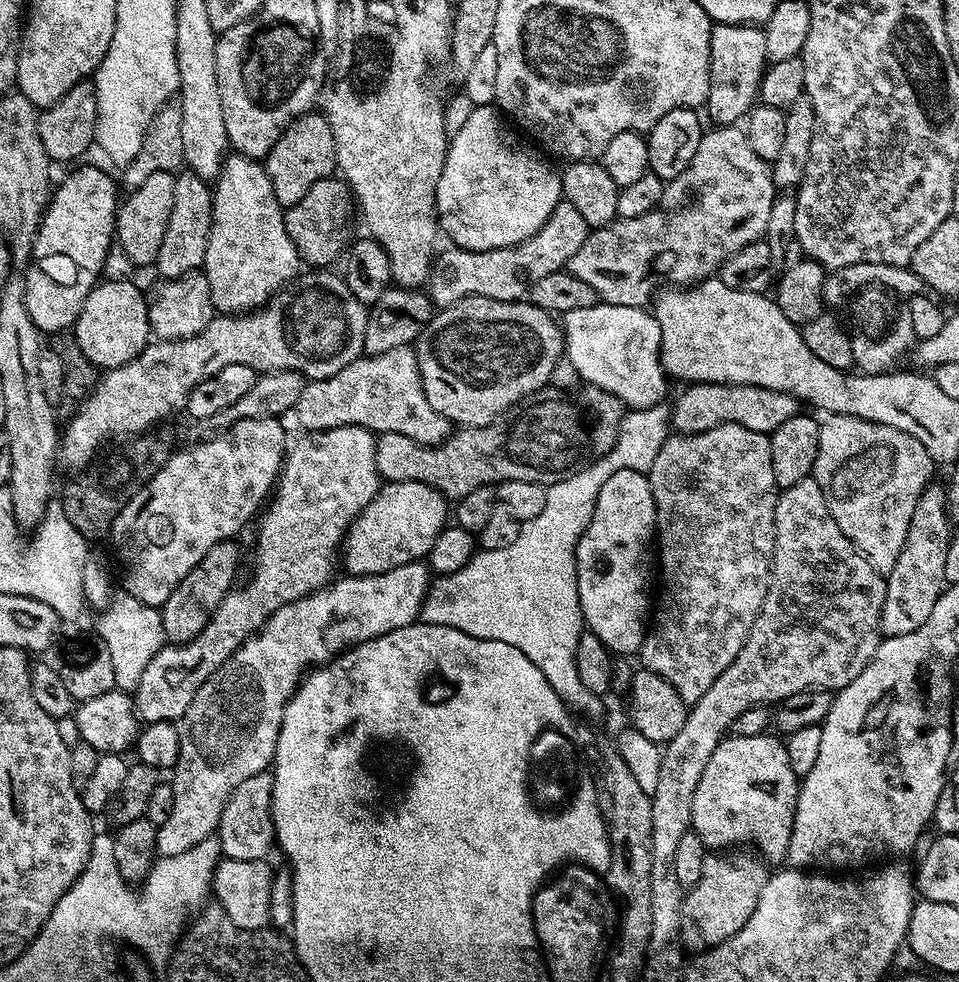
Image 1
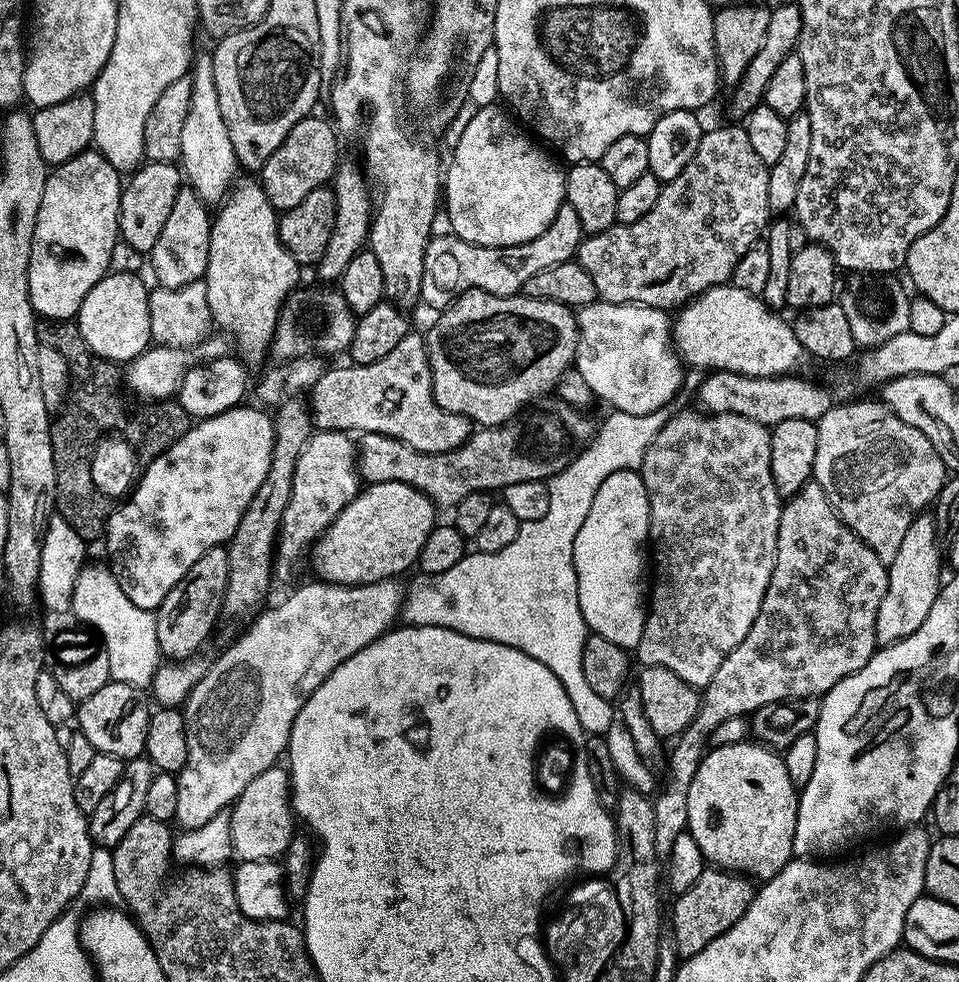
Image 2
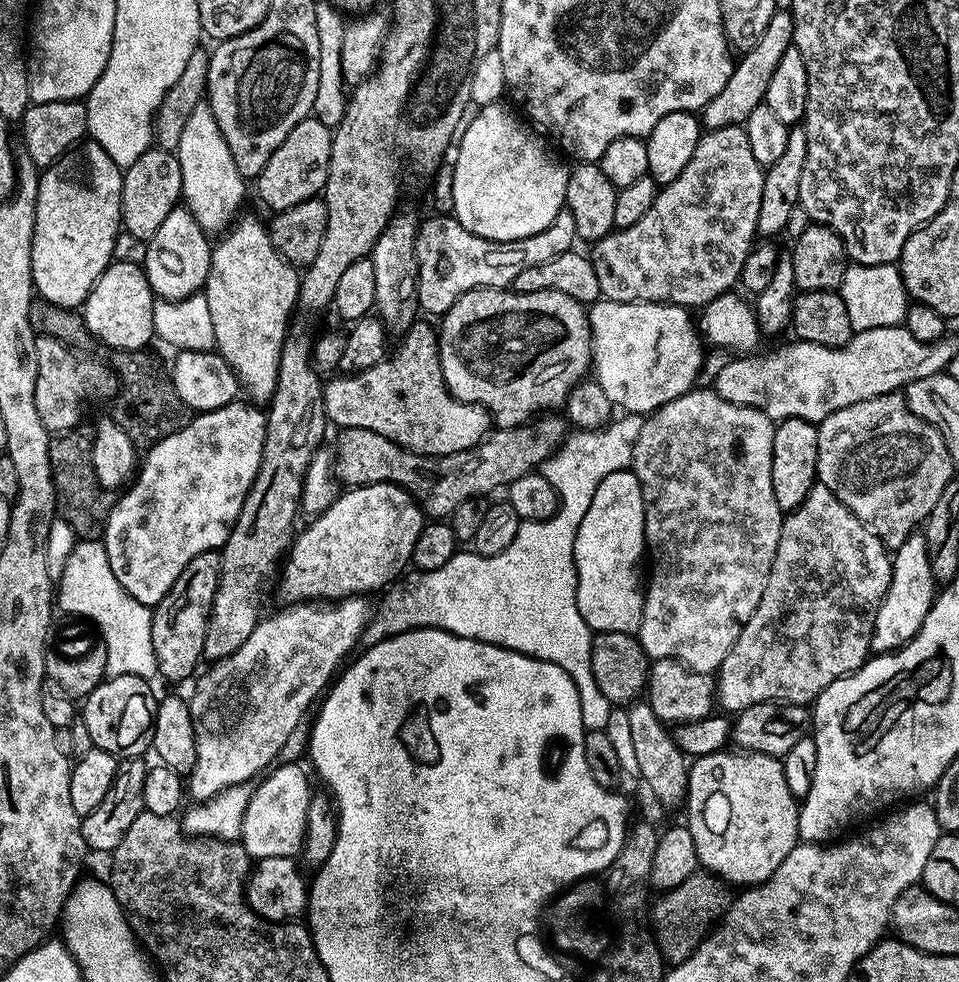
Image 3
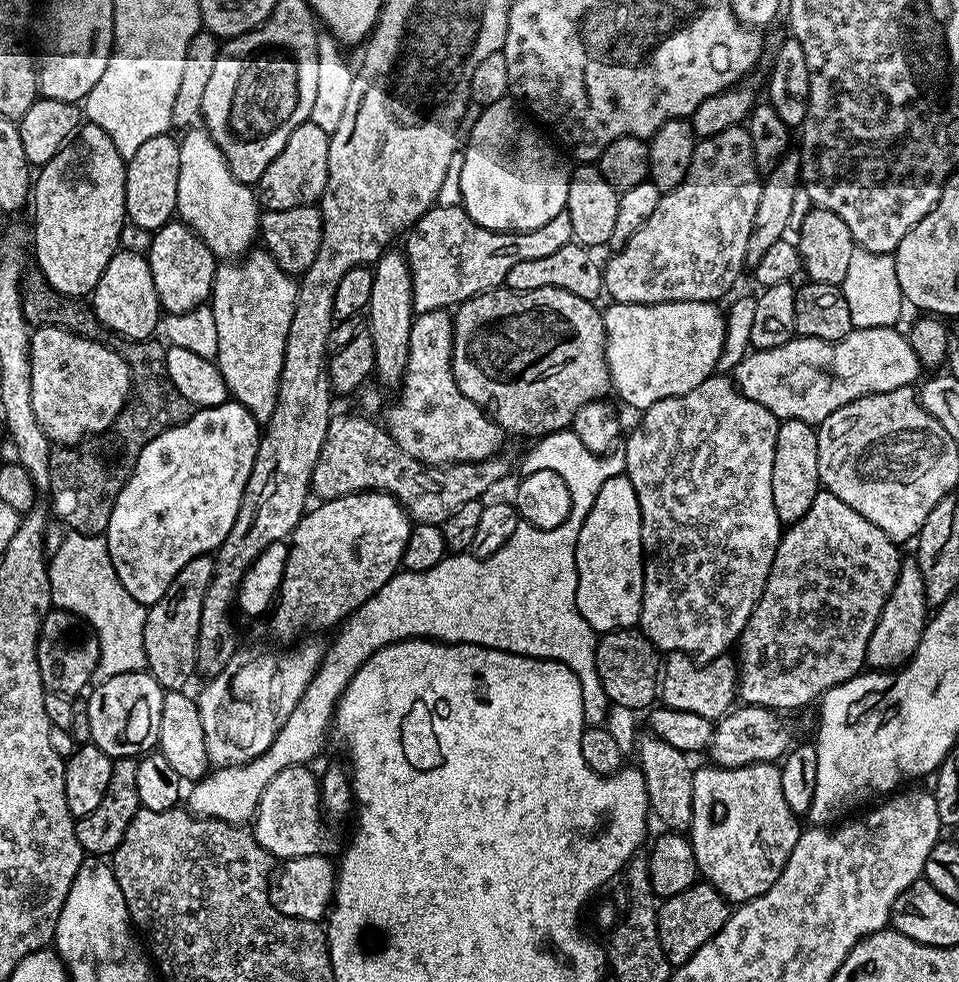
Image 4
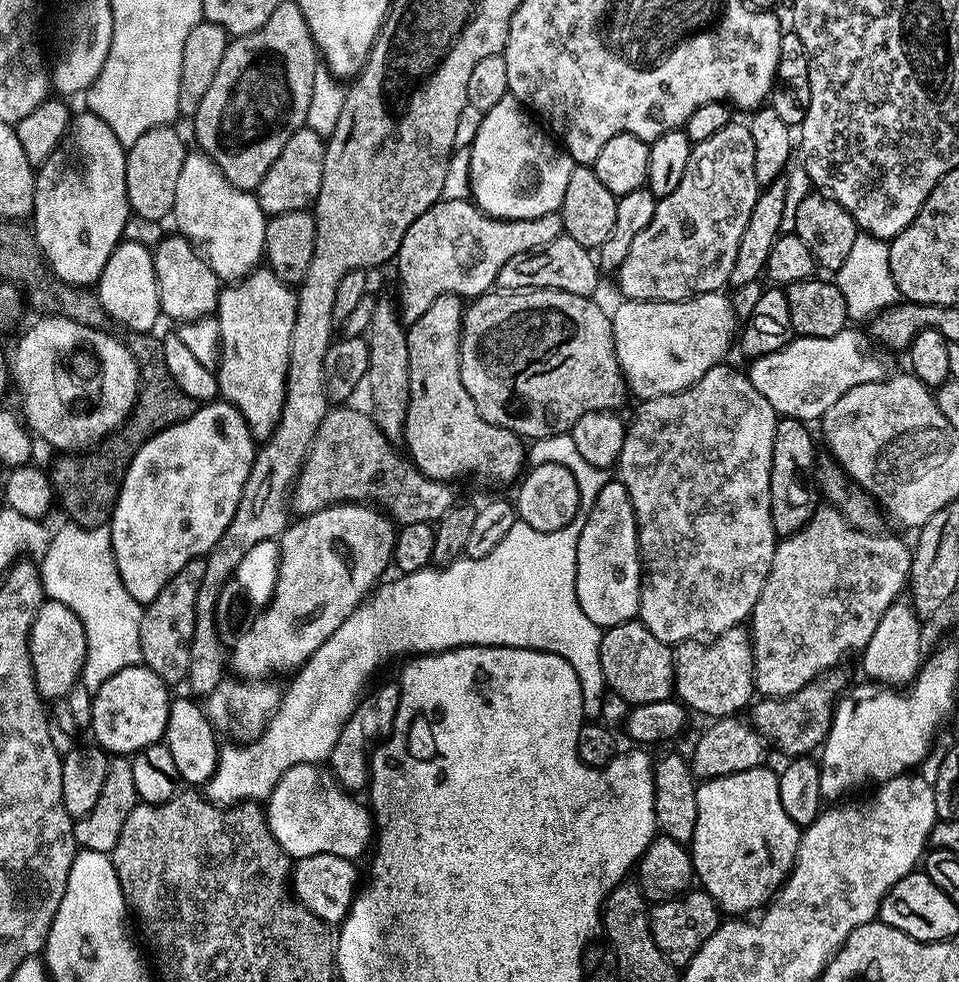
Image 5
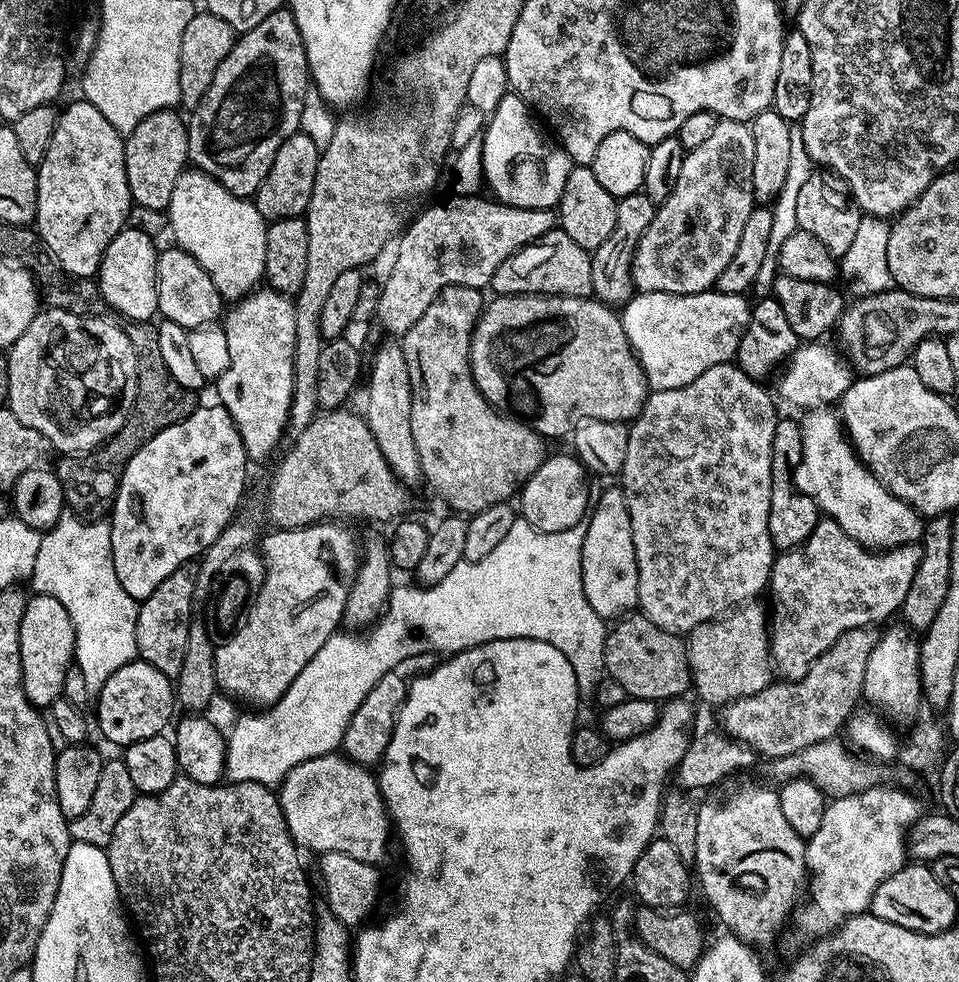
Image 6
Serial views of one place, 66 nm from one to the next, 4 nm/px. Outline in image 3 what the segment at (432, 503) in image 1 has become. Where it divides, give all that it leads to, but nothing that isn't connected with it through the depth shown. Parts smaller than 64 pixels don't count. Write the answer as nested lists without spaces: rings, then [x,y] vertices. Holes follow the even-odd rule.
[[[362,484],[341,491],[325,512],[307,523],[295,533],[279,573],[280,592],[289,605],[347,600],[375,588],[383,589],[411,565],[414,542],[422,534],[426,517],[405,488]]]

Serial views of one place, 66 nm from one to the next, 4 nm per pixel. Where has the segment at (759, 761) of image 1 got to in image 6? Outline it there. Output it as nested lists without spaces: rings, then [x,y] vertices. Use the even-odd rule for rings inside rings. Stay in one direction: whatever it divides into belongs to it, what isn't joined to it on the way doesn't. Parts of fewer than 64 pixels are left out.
[[[744,784],[737,792],[728,796],[725,804],[700,804],[698,818],[698,842],[694,876],[698,888],[704,891],[710,907],[725,924],[727,931],[739,940],[753,946],[768,944],[776,936],[776,931],[784,924],[784,919],[793,915],[794,909],[801,903],[802,893],[809,879],[808,863],[804,857],[805,837],[800,836],[786,822],[782,815],[782,806],[778,806],[779,791],[764,784]],[[743,880],[756,884],[756,888],[744,888]]]

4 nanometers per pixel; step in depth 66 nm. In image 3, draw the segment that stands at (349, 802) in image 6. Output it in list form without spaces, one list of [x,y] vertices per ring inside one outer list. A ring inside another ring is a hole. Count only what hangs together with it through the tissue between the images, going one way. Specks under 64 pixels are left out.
[[[284,762],[281,765],[281,768],[273,767],[259,781],[261,784],[252,788],[252,797],[242,818],[239,843],[256,862],[279,856],[295,857],[301,851],[304,832],[308,828],[308,780],[299,763]]]

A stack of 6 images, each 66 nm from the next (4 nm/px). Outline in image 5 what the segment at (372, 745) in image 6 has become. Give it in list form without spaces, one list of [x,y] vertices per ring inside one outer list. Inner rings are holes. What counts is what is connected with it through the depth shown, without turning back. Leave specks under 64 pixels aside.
[[[395,683],[384,684],[373,697],[365,695],[357,705],[355,713],[347,720],[328,759],[329,771],[344,791],[356,794],[359,793],[358,790],[363,791],[367,787],[370,775],[370,754],[366,748],[374,740],[379,741],[391,735],[399,705],[399,687]]]

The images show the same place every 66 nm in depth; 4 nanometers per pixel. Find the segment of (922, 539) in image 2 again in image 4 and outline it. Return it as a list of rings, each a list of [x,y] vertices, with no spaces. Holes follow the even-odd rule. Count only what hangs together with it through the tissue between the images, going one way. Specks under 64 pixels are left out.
[[[905,559],[900,565],[898,582],[892,596],[874,626],[874,634],[870,634],[866,650],[867,667],[872,670],[896,670],[907,664],[908,659],[916,653],[916,647],[920,645],[920,636],[924,633],[924,625],[929,619],[930,605],[926,598],[922,570],[916,565],[915,559]]]

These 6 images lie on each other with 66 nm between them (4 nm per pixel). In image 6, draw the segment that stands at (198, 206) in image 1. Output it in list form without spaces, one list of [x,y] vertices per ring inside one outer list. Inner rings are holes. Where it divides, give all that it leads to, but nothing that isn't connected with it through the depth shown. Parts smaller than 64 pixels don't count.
[[[175,246],[161,251],[156,258],[156,285],[158,286],[158,312],[170,322],[178,322],[183,328],[197,328],[207,324],[215,324],[222,316],[222,297],[214,286],[210,274],[194,262],[186,250]]]

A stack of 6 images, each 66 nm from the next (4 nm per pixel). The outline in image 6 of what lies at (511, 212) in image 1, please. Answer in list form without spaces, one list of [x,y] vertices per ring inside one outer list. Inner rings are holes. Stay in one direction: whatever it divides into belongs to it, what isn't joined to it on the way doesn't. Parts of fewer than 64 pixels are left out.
[[[508,91],[487,120],[488,129],[482,135],[482,162],[487,187],[492,187],[491,195],[501,204],[515,208],[555,209],[574,166],[566,150],[541,127],[517,92]]]

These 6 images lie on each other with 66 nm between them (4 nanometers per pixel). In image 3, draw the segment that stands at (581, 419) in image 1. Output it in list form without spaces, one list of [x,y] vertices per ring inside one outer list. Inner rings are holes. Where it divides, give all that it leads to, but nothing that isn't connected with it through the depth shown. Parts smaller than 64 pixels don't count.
[[[540,414],[525,424],[519,424],[513,428],[496,428],[487,438],[480,441],[472,448],[467,448],[454,454],[445,456],[420,456],[417,452],[403,448],[402,445],[394,443],[390,438],[382,434],[374,434],[374,430],[362,430],[361,428],[345,428],[339,433],[334,447],[334,467],[336,478],[341,485],[359,486],[362,484],[396,484],[405,488],[424,510],[428,518],[448,518],[452,511],[462,502],[479,496],[487,497],[487,492],[495,488],[507,489],[518,478],[527,476],[529,472],[535,472],[541,464],[550,458],[553,452],[564,443],[566,439],[566,420],[560,414]]]

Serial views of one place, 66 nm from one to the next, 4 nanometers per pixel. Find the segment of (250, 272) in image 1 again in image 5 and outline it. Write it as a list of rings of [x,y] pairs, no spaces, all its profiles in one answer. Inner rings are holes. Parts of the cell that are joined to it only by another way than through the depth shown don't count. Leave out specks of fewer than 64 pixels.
[[[260,266],[248,276],[221,287],[214,315],[220,327],[220,359],[216,372],[219,395],[242,414],[253,440],[266,441],[274,434],[282,414],[296,293],[267,266]]]

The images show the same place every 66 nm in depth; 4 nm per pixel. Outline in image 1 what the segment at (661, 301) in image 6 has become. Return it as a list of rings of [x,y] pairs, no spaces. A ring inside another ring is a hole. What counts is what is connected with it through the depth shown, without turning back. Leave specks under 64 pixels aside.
[[[598,302],[594,306],[585,306],[582,310],[563,313],[562,331],[566,358],[574,362],[574,367],[585,385],[614,394],[629,409],[649,408],[667,397],[664,395],[668,392],[670,380],[664,367],[660,365],[660,327],[651,311]]]

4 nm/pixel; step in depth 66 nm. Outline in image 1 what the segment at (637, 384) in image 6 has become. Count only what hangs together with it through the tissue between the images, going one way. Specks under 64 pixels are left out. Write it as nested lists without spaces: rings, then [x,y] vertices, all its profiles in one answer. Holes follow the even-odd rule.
[[[467,296],[458,302],[454,302],[448,308],[441,308],[432,317],[432,321],[424,327],[419,338],[415,342],[416,357],[418,358],[418,370],[422,374],[422,390],[426,390],[426,402],[438,414],[442,414],[453,425],[465,428],[481,428],[490,422],[494,422],[497,416],[501,416],[508,408],[513,408],[519,400],[525,400],[530,394],[541,391],[549,383],[551,371],[565,355],[564,333],[561,325],[554,321],[553,313],[542,310],[538,306],[527,303],[524,300],[495,300],[485,296]]]

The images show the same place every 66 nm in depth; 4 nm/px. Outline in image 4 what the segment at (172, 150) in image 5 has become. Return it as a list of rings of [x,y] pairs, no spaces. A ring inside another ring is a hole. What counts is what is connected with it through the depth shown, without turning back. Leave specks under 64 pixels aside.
[[[165,134],[150,138],[126,161],[126,202],[124,214],[127,223],[142,226],[142,230],[155,232],[176,216],[178,202],[178,166],[180,145],[177,137]]]

